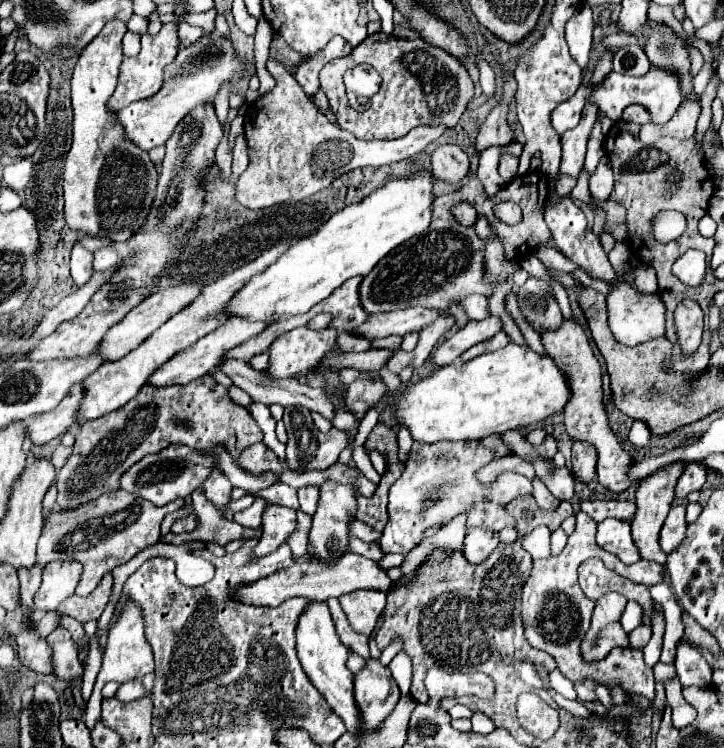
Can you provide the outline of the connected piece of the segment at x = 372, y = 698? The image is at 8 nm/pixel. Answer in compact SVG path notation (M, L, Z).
M368 660L354 676L354 698L360 706L364 728L372 730L398 704L400 690L386 666L378 660Z

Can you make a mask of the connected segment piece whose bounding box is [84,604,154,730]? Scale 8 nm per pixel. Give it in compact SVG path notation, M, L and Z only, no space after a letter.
M124 604L122 612L120 612L120 620L112 626L112 630L108 634L108 644L106 644L104 658L102 658L102 668L98 672L94 692L86 704L86 714L84 714L86 726L92 730L100 718L100 690L106 682L114 680L118 684L124 684L130 680L140 680L148 672L154 672L154 658L152 658L152 648L150 648L148 640L144 638L144 624L140 620L140 608L136 608L136 604Z

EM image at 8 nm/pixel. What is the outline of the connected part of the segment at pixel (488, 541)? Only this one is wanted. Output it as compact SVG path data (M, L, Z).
M484 526L468 528L468 534L464 538L464 554L468 562L478 564L480 560L488 558L488 554L498 546L498 532L488 530Z

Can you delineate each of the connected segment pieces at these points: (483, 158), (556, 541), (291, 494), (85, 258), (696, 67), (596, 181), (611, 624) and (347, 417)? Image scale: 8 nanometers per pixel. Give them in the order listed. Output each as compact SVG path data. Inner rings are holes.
M512 142L510 146L490 146L480 152L480 164L476 170L476 178L482 182L486 196L494 198L506 184L498 173L500 158L504 154L518 156L520 152L522 152L522 144L518 142Z
M558 528L556 532L552 532L550 540L552 540L552 554L554 554L554 556L560 554L560 552L564 550L564 544L566 544L566 534L564 534L564 530Z
M276 482L272 486L260 490L260 492L252 493L256 498L261 497L266 501L274 504L282 504L297 510L299 508L299 501L297 497L297 490L295 488L290 488L288 484L282 482ZM288 500L288 502L286 502Z
M74 244L72 258L70 258L70 270L72 270L72 280L78 288L82 288L94 274L92 270L92 252L84 250L80 244Z
M687 45L687 50L689 52L690 60L691 60L691 75L694 78L698 72L701 70L704 59L699 50L691 45Z
M606 156L600 160L596 172L590 176L590 192L596 200L608 200L612 192L612 168Z
M608 592L596 602L592 626L582 640L584 660L600 660L600 656L606 656L614 646L628 646L628 634L620 626L626 602L618 592Z
M334 410L334 418L332 418L332 426L336 426L336 428L340 428L340 430L345 431L349 436L348 446L352 444L352 440L354 440L354 436L356 436L356 432L358 430L359 422L356 422L356 419L350 412L346 412L346 410Z

